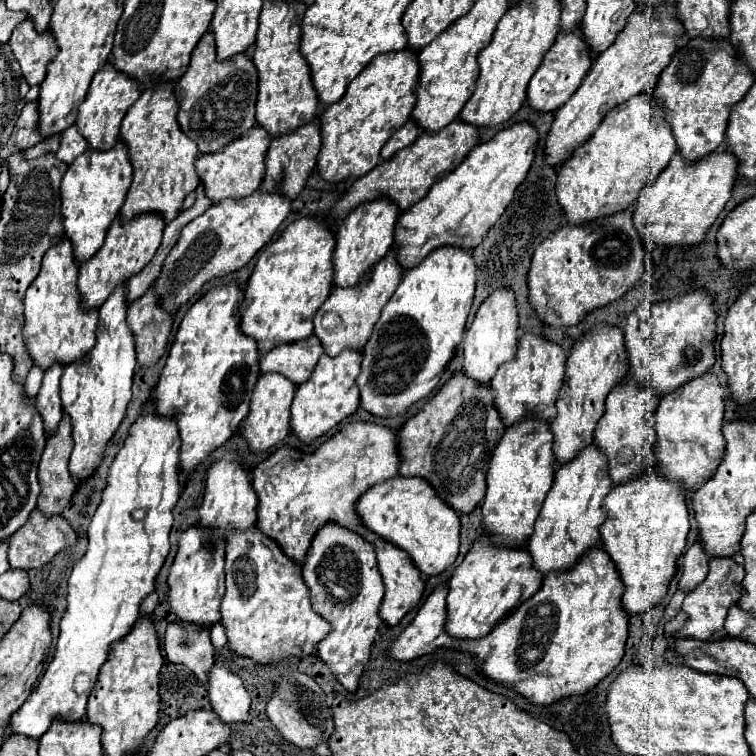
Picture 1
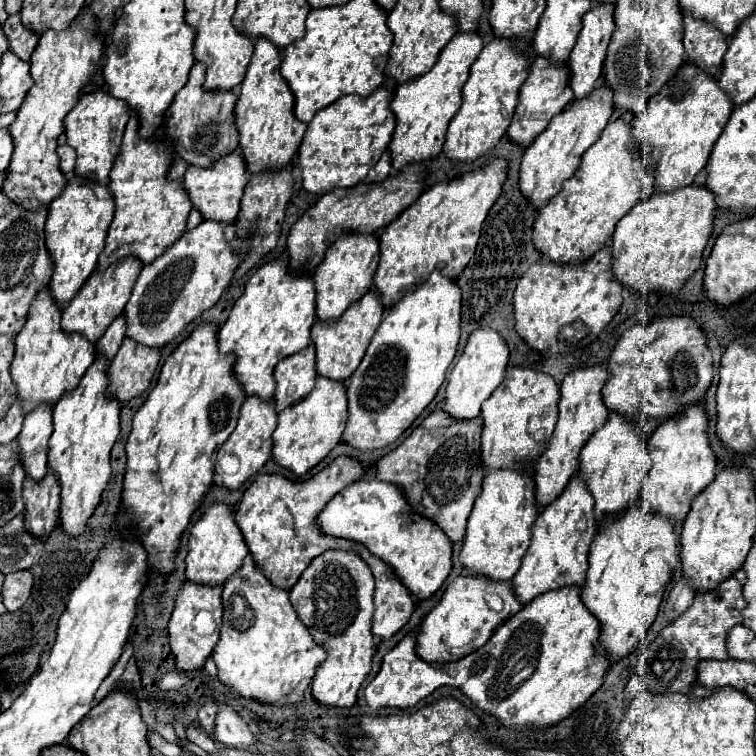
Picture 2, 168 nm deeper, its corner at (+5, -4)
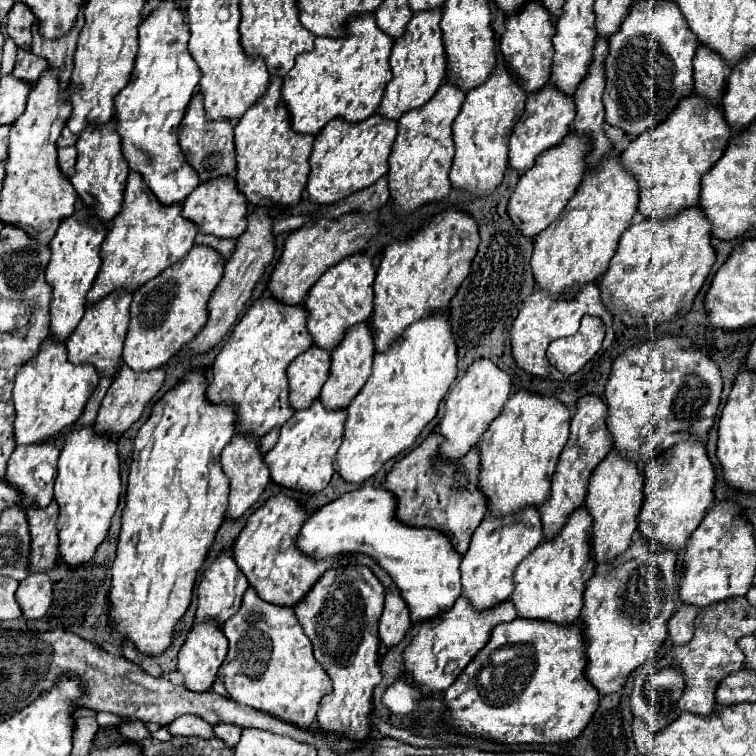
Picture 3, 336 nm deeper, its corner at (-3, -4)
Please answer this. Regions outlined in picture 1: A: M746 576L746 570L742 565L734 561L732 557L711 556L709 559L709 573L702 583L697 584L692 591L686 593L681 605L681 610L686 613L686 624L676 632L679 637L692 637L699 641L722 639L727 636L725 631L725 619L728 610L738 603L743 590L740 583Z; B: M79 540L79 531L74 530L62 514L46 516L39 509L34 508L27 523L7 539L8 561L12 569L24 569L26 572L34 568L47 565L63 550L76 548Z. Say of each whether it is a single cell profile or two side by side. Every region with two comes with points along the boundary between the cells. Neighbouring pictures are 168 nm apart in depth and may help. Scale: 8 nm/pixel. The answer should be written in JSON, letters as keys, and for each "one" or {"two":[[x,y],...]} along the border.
{"A":"one","B":"one"}

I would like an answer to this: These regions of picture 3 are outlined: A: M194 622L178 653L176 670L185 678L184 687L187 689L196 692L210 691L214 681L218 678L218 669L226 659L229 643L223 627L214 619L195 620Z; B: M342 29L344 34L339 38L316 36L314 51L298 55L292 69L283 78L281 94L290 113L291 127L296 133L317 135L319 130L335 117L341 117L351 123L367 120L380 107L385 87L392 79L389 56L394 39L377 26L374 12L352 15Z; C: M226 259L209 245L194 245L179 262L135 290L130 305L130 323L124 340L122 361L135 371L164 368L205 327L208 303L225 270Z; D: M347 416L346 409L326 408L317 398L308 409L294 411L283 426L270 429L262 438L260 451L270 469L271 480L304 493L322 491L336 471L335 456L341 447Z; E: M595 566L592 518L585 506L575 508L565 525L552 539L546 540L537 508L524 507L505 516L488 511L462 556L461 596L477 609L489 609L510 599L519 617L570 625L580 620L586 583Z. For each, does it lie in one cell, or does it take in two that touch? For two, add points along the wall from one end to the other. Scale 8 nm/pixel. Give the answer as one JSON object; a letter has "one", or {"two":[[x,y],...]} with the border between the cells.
{"A":"one","B":"one","C":"one","D":{"two":[[280,427],[276,443],[264,454]]},"E":{"two":[[543,540],[516,567],[513,573],[513,587],[510,598]]}}

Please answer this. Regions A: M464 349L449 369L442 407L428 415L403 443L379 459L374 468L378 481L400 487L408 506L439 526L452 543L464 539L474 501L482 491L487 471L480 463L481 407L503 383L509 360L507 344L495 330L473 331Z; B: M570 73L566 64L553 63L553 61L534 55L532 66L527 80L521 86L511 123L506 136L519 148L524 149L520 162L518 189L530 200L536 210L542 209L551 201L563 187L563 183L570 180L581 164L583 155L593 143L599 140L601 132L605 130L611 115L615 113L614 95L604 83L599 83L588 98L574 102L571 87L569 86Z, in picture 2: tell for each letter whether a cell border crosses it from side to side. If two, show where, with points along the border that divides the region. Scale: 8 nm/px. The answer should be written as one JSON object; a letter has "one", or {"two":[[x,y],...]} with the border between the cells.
{"A":{"two":[[441,408],[456,419],[479,416]]},"B":{"two":[[572,100],[550,120],[546,127],[524,150]]}}

